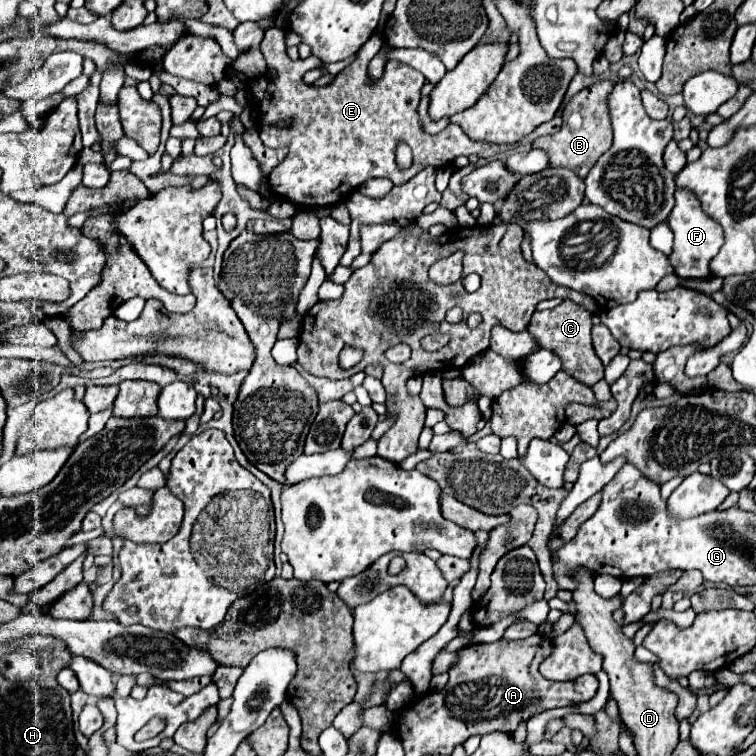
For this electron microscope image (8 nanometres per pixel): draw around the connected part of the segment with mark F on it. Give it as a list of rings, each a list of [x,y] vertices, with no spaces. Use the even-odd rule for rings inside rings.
[[[689,189],[675,191],[675,207],[669,215],[669,227],[675,235],[673,253],[669,255],[669,263],[673,265],[675,273],[683,279],[707,279],[711,277],[709,261],[717,255],[723,245],[723,229],[717,221],[713,221],[701,207],[701,201]]]

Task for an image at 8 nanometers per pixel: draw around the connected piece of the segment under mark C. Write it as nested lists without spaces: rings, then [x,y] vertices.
[[[563,301],[555,309],[535,311],[527,329],[543,349],[549,349],[561,357],[565,373],[569,373],[585,385],[595,385],[603,379],[603,363],[595,355],[595,349],[591,345],[591,327],[591,313],[587,309],[573,301]]]

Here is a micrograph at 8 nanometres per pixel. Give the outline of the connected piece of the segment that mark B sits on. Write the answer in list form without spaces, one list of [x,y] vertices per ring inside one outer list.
[[[599,81],[593,87],[587,87],[579,91],[565,107],[563,107],[563,125],[553,135],[543,135],[533,141],[533,147],[547,151],[551,167],[567,167],[577,171],[585,179],[585,175],[591,171],[591,167],[597,163],[597,159],[609,151],[613,143],[613,131],[611,131],[611,119],[609,119],[609,105],[607,99],[613,91],[615,83],[611,81]]]

